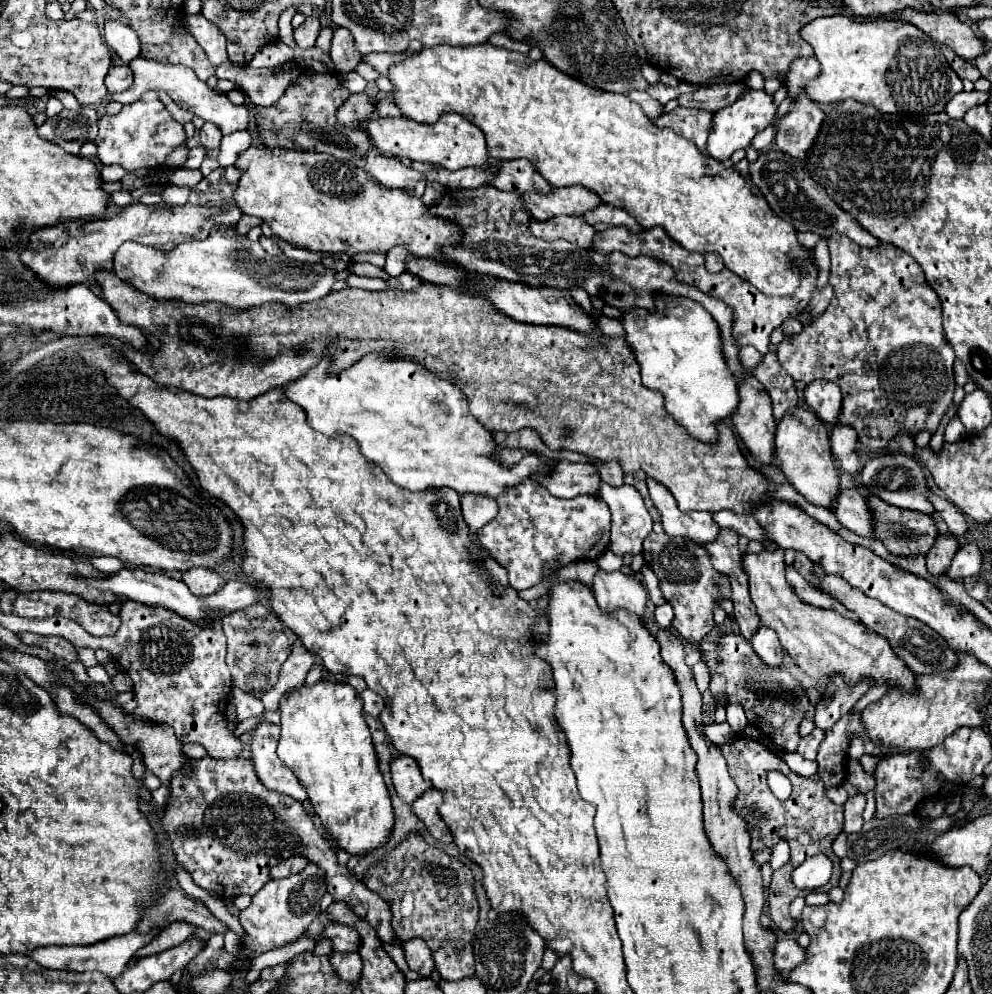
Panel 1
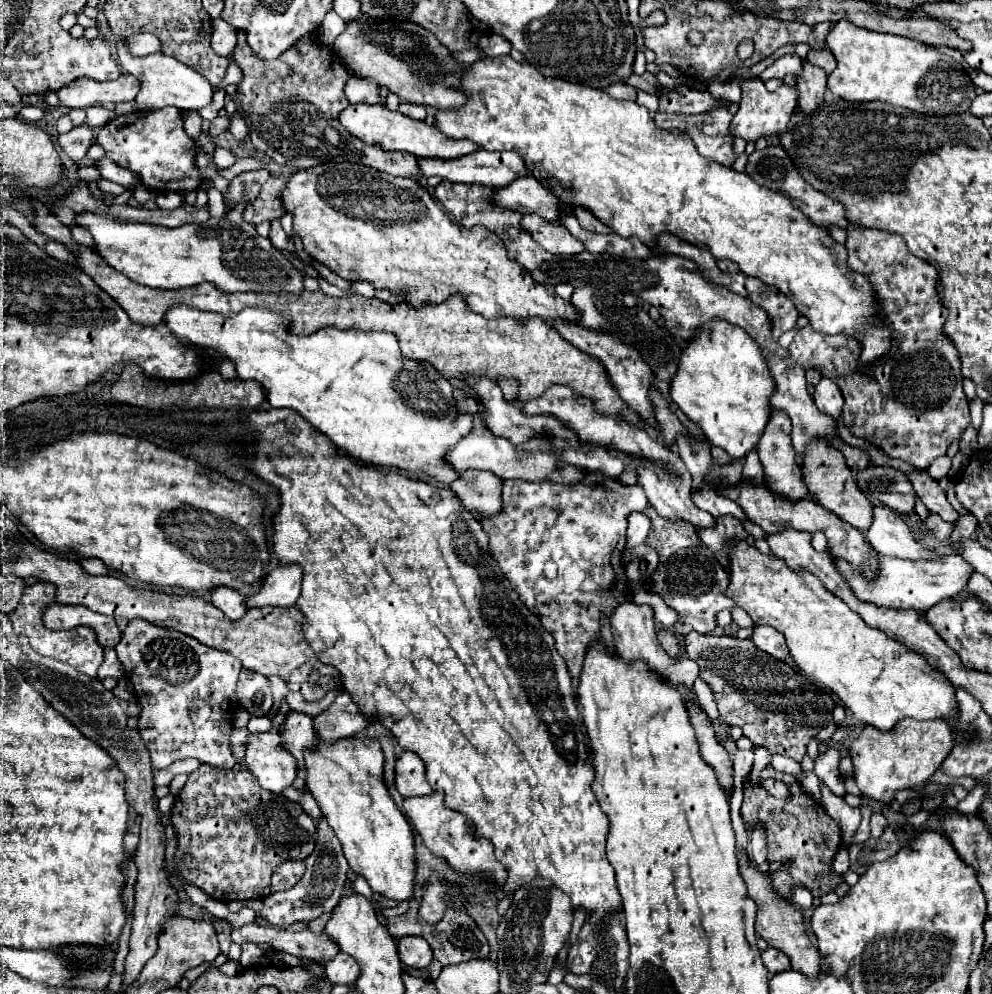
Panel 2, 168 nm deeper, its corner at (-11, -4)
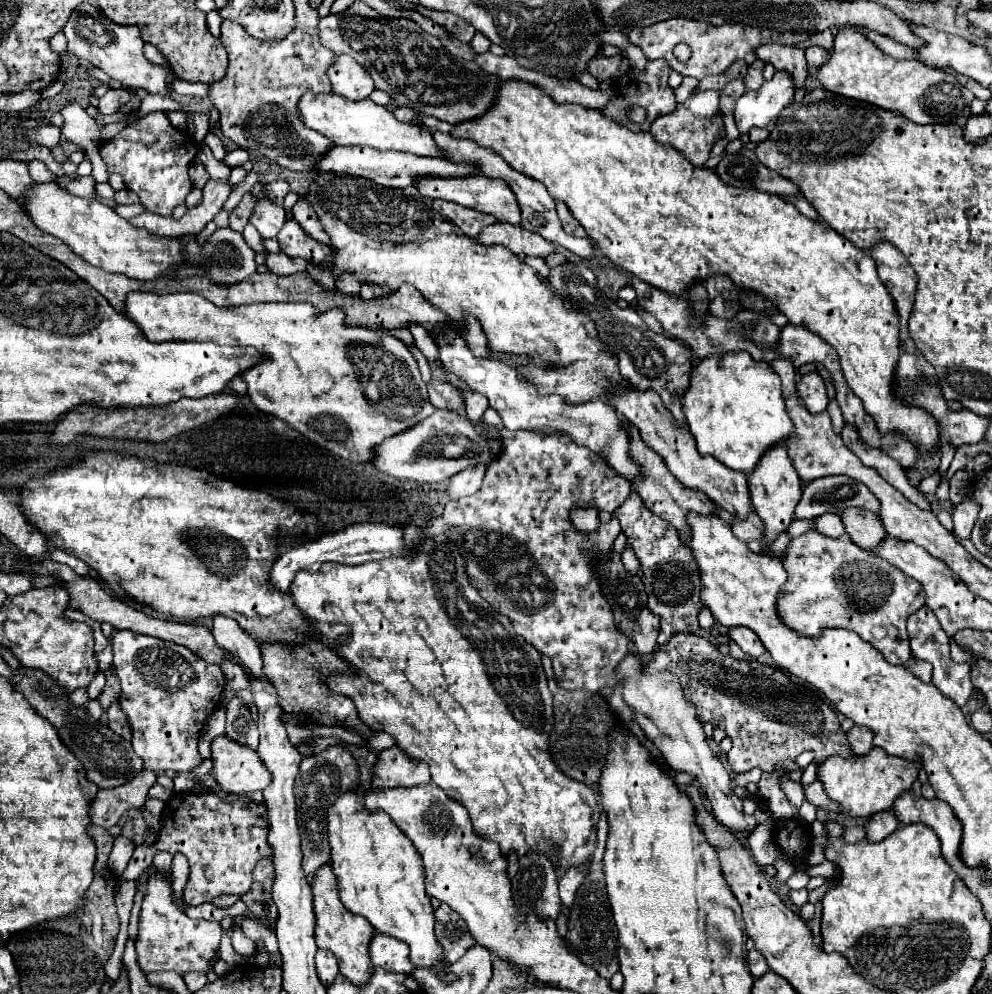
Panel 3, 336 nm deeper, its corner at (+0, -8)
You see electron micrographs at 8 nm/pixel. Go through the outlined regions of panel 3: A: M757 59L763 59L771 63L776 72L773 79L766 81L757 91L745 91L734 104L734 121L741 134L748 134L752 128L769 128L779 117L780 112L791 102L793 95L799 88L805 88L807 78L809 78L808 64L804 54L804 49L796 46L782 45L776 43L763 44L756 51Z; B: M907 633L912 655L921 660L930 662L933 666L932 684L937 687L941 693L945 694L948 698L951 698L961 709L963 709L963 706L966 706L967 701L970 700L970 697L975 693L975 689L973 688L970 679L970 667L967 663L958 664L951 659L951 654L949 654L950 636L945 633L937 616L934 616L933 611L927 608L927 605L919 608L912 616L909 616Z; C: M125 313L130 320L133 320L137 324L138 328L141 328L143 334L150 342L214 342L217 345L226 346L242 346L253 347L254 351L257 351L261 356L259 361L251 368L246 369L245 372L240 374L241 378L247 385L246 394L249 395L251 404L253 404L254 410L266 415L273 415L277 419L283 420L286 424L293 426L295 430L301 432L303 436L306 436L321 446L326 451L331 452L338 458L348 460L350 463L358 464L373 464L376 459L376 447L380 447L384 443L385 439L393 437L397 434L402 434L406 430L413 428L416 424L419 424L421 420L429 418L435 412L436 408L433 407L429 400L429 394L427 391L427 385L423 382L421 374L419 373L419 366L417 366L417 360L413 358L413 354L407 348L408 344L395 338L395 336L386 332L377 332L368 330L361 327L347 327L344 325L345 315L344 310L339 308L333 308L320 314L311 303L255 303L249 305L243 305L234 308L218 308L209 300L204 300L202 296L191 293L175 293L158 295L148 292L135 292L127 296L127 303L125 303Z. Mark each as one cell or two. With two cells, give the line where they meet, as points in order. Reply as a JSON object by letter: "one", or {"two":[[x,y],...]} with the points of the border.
{"A":{"two":[[776,71],[783,71],[789,77],[796,90]]},"B":"one","C":"one"}

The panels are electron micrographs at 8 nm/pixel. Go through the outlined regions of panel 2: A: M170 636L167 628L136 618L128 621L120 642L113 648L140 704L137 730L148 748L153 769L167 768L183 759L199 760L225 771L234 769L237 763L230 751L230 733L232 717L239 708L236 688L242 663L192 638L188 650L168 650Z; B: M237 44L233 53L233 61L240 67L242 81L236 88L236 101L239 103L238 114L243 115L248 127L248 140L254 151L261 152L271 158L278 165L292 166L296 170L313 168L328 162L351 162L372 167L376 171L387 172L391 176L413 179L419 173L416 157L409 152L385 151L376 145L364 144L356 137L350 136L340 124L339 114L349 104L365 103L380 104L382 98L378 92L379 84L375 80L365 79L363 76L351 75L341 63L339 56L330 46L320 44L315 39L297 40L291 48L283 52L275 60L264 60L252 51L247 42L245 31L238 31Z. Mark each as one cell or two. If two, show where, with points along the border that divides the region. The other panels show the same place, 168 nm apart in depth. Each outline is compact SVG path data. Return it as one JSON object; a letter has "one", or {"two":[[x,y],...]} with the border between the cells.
{"A":"one","B":{"two":[[350,74],[343,88],[345,97],[350,103]]}}

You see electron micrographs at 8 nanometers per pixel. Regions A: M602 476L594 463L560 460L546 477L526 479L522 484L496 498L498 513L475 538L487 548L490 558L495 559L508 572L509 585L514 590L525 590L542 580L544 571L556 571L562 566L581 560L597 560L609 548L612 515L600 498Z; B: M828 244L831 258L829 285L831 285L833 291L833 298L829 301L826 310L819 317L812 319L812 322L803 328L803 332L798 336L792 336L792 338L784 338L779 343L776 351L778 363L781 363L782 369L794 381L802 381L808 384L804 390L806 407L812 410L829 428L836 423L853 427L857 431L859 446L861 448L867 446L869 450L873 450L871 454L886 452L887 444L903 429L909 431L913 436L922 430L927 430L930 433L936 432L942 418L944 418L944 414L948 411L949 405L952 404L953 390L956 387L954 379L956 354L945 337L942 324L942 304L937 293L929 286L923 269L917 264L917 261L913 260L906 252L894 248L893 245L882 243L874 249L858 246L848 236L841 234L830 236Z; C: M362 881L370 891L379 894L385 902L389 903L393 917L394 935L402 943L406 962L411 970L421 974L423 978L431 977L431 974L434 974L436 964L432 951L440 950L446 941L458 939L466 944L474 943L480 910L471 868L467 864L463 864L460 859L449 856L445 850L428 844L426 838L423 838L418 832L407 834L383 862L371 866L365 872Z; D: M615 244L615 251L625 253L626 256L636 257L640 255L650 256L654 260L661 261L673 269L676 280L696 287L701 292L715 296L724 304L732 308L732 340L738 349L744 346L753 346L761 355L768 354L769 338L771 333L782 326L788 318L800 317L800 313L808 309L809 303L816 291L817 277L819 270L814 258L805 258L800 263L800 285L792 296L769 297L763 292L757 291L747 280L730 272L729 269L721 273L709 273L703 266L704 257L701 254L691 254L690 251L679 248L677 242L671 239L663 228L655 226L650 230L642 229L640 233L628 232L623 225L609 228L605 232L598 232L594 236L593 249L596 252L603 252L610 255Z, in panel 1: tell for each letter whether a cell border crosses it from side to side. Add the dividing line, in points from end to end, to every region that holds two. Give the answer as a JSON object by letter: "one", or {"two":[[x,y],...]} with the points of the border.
{"A":{"two":[[537,479],[556,497],[569,498],[584,494],[599,495]]},"B":{"two":[[808,385],[814,380],[822,379],[832,381],[837,386],[841,393],[838,422]]},"C":{"two":[[401,942],[413,937],[420,937],[431,951]]},"D":"one"}

